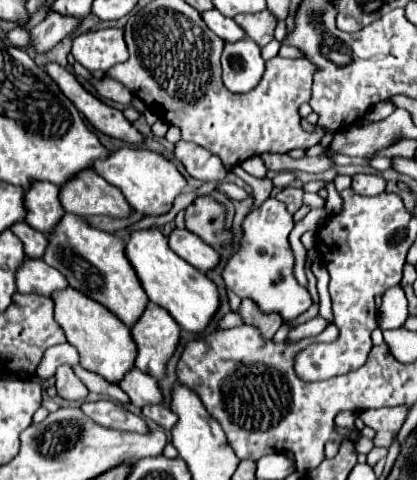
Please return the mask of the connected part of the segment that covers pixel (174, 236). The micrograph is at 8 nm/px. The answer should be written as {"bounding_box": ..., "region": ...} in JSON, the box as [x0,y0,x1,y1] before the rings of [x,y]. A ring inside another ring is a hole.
{"bounding_box":[168,228,220,272],"region":[[[174,228],[168,240],[170,240],[170,248],[200,272],[206,272],[220,262],[218,252],[210,244],[206,244],[200,236],[196,236],[186,228],[184,230]]]}

